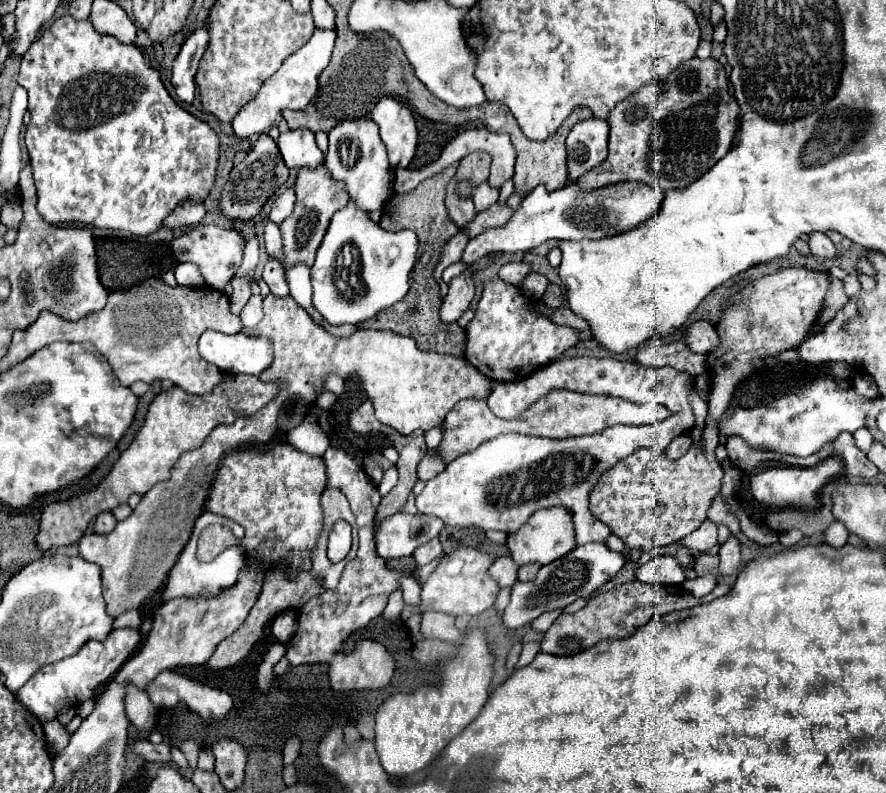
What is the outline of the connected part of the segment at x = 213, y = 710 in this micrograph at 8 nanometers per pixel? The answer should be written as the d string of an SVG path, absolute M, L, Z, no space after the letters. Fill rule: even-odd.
M174 670L160 672L150 684L146 684L144 692L158 708L174 708L182 702L204 720L224 718L234 706L230 694L224 690L196 682Z

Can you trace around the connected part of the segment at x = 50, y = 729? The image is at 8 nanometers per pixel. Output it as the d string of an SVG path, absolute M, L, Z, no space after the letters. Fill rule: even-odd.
M48 720L44 724L44 734L46 734L46 740L48 740L48 748L50 748L50 754L52 756L58 756L66 746L68 746L68 740L70 740L70 732L66 730L66 724L58 722L58 720Z

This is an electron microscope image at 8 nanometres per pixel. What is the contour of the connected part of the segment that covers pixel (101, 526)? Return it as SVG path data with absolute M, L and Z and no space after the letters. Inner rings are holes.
M102 512L94 522L96 534L108 534L108 532L114 530L114 526L116 526L116 518L114 518L112 512Z

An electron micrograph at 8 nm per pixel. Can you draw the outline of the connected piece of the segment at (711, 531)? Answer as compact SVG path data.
M704 522L696 532L692 532L690 536L686 536L682 540L682 544L686 548L692 548L692 550L698 550L698 552L706 552L708 548L716 546L718 544L718 532L716 532L716 524L714 522Z

